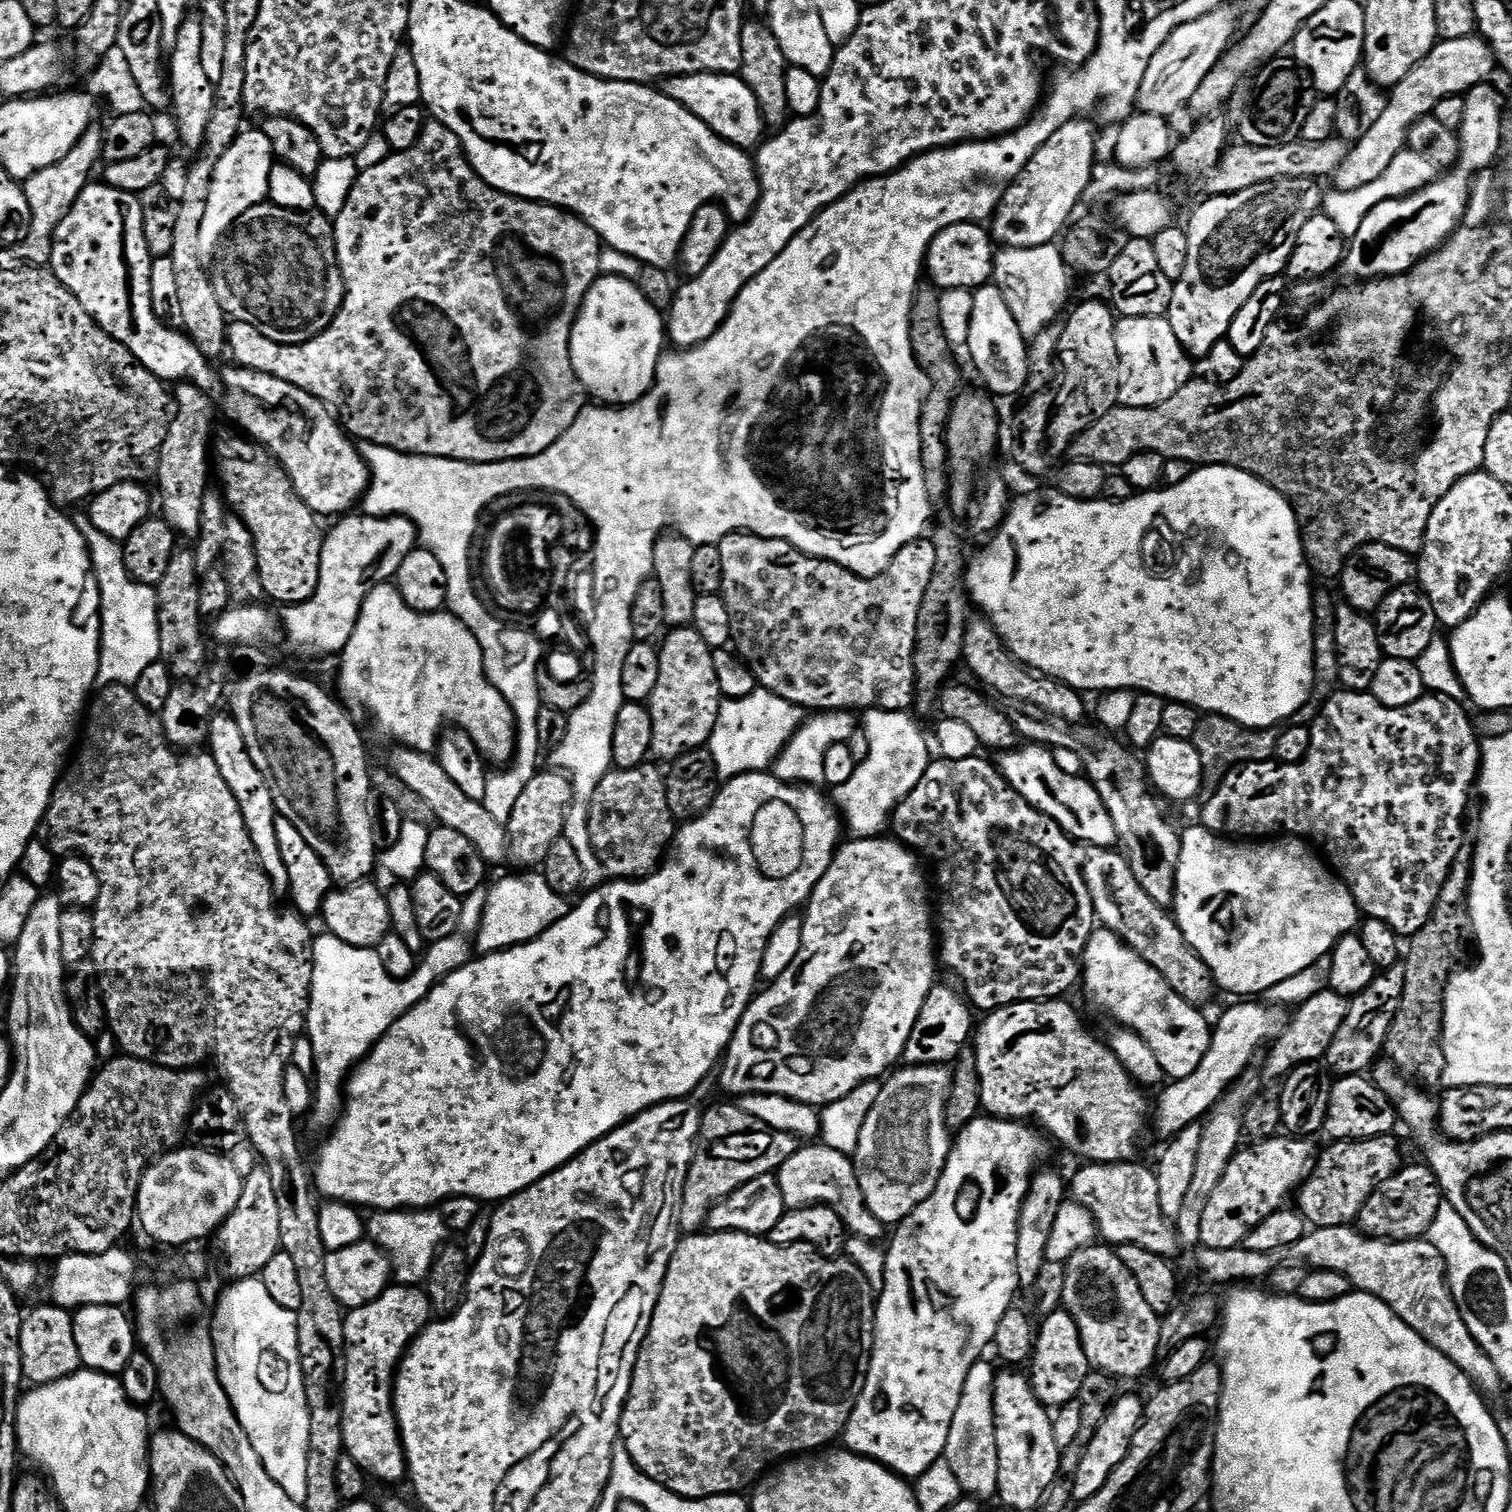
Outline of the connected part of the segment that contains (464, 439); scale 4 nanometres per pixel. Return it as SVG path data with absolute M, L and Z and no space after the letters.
M429 119L422 130L422 138L418 138L418 142L414 142L414 146L410 146L410 150L392 152L390 156L378 163L378 165L370 166L359 173L353 188L349 192L349 197L346 198L345 205L334 218L334 227L336 229L338 266L342 270L342 278L344 279L344 301L334 318L334 322L330 322L328 329L322 334L315 336L312 340L307 340L305 344L279 344L270 338L266 338L260 333L260 329L250 326L250 322L232 320L228 325L227 351L230 353L230 356L232 352L233 358L237 360L233 361L239 367L249 368L262 374L270 374L274 378L282 378L282 382L290 382L294 386L306 390L309 394L315 396L317 400L321 400L334 413L340 427L357 441L364 444L386 446L399 452L407 452L409 456L450 458L451 460L461 460L467 464L489 464L490 462L502 462L503 460L517 460L518 458L526 458L534 454L542 454L547 448L554 446L554 442L558 442L558 438L562 438L562 434L566 434L566 430L570 430L574 418L578 418L578 414L582 410L582 403L580 404L582 392L580 379L576 376L576 371L570 358L572 327L576 325L576 315L580 312L580 307L584 305L586 294L592 289L593 282L598 279L602 272L602 269L600 269L600 248L602 249L602 241L600 235L585 220L575 216L573 212L565 212L562 208L556 208L553 204L540 204L536 200L523 200L517 196L508 196L505 192L500 192L496 188L491 188L473 170L472 164L468 161L468 155L464 153L464 148L460 144L460 139L454 134L454 130L450 130L440 120Z

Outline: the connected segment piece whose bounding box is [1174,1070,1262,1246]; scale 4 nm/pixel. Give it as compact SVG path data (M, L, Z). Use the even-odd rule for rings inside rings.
M1248 1070L1224 1093L1216 1107L1208 1113L1200 1129L1200 1146L1198 1162L1194 1166L1194 1178L1182 1202L1182 1210L1174 1218L1174 1227L1181 1245L1200 1244L1202 1234L1202 1214L1206 1214L1206 1202L1210 1202L1210 1194L1214 1194L1218 1182L1222 1182L1222 1174L1226 1174L1226 1166L1230 1166L1242 1144L1244 1134L1244 1107L1252 1101L1256 1093L1261 1091L1262 1084L1254 1071Z

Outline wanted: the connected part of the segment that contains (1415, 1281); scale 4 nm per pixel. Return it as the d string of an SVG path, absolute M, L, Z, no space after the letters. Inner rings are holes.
M1330 1226L1329 1228L1312 1228L1303 1238L1298 1242L1294 1242L1294 1246L1283 1248L1282 1250L1274 1250L1270 1254L1257 1254L1254 1250L1246 1250L1243 1246L1239 1248L1227 1248L1226 1250L1214 1250L1213 1248L1201 1247L1200 1253L1197 1254L1196 1260L1200 1263L1200 1268L1213 1280L1216 1284L1228 1284L1227 1286L1235 1285L1237 1282L1260 1282L1256 1280L1268 1278L1272 1271L1281 1264L1294 1263L1304 1265L1305 1268L1311 1270L1313 1268L1321 1268L1322 1270L1338 1270L1338 1274L1346 1274L1346 1278L1350 1278L1353 1289L1357 1292L1365 1292L1374 1298L1378 1298L1382 1302L1386 1302L1386 1306L1390 1306L1390 1310L1394 1310L1394 1314L1398 1314L1398 1318L1402 1318L1402 1322L1406 1322L1406 1326L1410 1326L1410 1330L1414 1330L1420 1337L1430 1346L1437 1348L1444 1356L1450 1358L1450 1362L1454 1362L1454 1366L1458 1366L1458 1370L1462 1370L1468 1379L1476 1385L1481 1393L1489 1394L1488 1392L1496 1392L1502 1388L1502 1381L1498 1374L1498 1366L1494 1366L1494 1362L1482 1350L1482 1346L1474 1338L1474 1334L1470 1334L1470 1326L1466 1326L1466 1322L1462 1318L1462 1314L1458 1310L1458 1306L1454 1302L1452 1292L1448 1288L1447 1268L1445 1266L1445 1259L1442 1258L1441 1251L1436 1246L1430 1243L1426 1238L1409 1239L1409 1240L1375 1240L1373 1236L1366 1236L1363 1232L1357 1230L1355 1227L1349 1226L1343 1228L1342 1226Z

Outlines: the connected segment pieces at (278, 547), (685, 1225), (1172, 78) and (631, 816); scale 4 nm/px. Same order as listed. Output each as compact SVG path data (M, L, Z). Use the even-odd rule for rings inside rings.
M236 436L217 448L215 445L214 468L220 471L219 487L229 509L242 518L254 540L264 595L279 606L306 602L318 590L320 581L325 538L322 528L320 532L321 521L298 498L280 461L261 444Z
M735 1103L716 1104L700 1117L700 1134L696 1155L688 1168L686 1182L680 1199L678 1228L684 1234L696 1234L708 1223L710 1210L734 1194L746 1182L754 1178L771 1176L794 1154L798 1147L797 1137L788 1132L773 1132L758 1118L750 1118Z
M1231 6L1215 8L1210 14L1198 18L1189 24L1178 26L1166 42L1150 58L1150 66L1146 66L1146 78L1142 78L1142 86L1138 90L1136 103L1139 111L1155 116L1172 118L1172 115L1181 108L1187 109L1190 98L1194 98L1194 90L1202 86L1206 74L1214 70L1214 66L1222 59L1233 43L1232 35L1236 32L1238 12Z
M645 762L637 768L616 768L605 774L594 792L593 801L590 802L590 838L596 851L595 863L600 863L609 872L609 877L618 880L638 880L651 876L665 859L678 831L677 821L673 820L670 814L670 802L666 802L665 773L660 773L655 766L657 767L655 763Z

